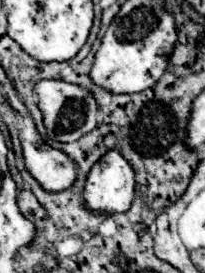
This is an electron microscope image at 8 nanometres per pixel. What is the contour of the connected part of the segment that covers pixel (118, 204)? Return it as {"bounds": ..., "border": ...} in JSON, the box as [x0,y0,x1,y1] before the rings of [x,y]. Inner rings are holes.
{"bounds":[83,151,135,213],"border":[[[107,151],[89,171],[83,187],[83,205],[93,213],[123,213],[135,197],[135,173],[117,153]]]}

